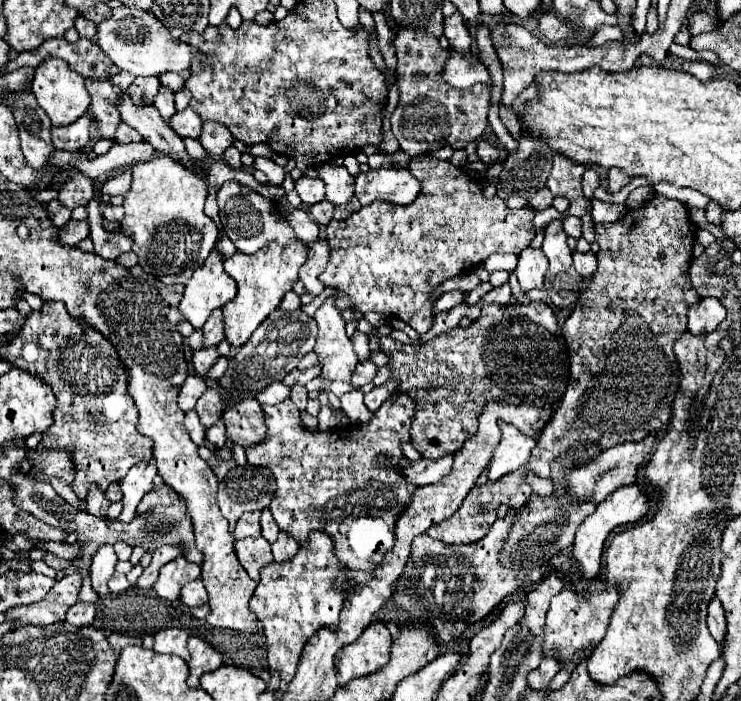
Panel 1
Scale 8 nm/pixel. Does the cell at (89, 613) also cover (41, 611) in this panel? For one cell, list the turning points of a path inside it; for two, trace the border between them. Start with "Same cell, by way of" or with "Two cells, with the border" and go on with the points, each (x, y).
Two cells, with the border (66, 621), (67, 612), (71, 609), (71, 606), (74, 606), (78, 601)

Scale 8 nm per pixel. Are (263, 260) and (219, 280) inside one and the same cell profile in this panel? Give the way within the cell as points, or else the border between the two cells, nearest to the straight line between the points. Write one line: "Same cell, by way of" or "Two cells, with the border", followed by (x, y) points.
Two cells, with the border (222, 309), (235, 299), (237, 293), (235, 280), (225, 272), (224, 261)

